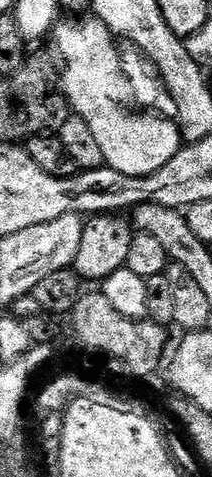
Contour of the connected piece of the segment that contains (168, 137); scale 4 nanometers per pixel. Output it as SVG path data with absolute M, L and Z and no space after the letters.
M69 18L71 20L58 23L55 29L55 37L57 36L57 48L59 50L59 54L62 60L66 63L65 68L63 64L63 71L61 74L61 86L63 89L63 95L66 100L69 102L70 109L74 112L74 115L79 117L83 117L83 119L87 122L88 126L90 126L91 130L95 132L96 138L99 140L99 144L103 147L104 158L107 161L108 167L113 168L117 172L122 172L123 174L127 174L129 177L143 177L150 176L151 174L155 174L158 170L160 170L163 166L167 166L167 162L172 160L177 152L180 152L183 147L183 137L181 134L180 127L178 126L176 121L172 119L165 118L164 115L161 114L152 114L149 112L131 112L127 110L123 105L117 105L113 100L116 98L119 90L119 82L121 80L120 76L116 74L117 69L120 68L121 62L118 59L119 54L114 46L115 43L114 37L111 35L109 27L105 24L102 24L100 19L92 18L93 20L83 20L87 18Z

